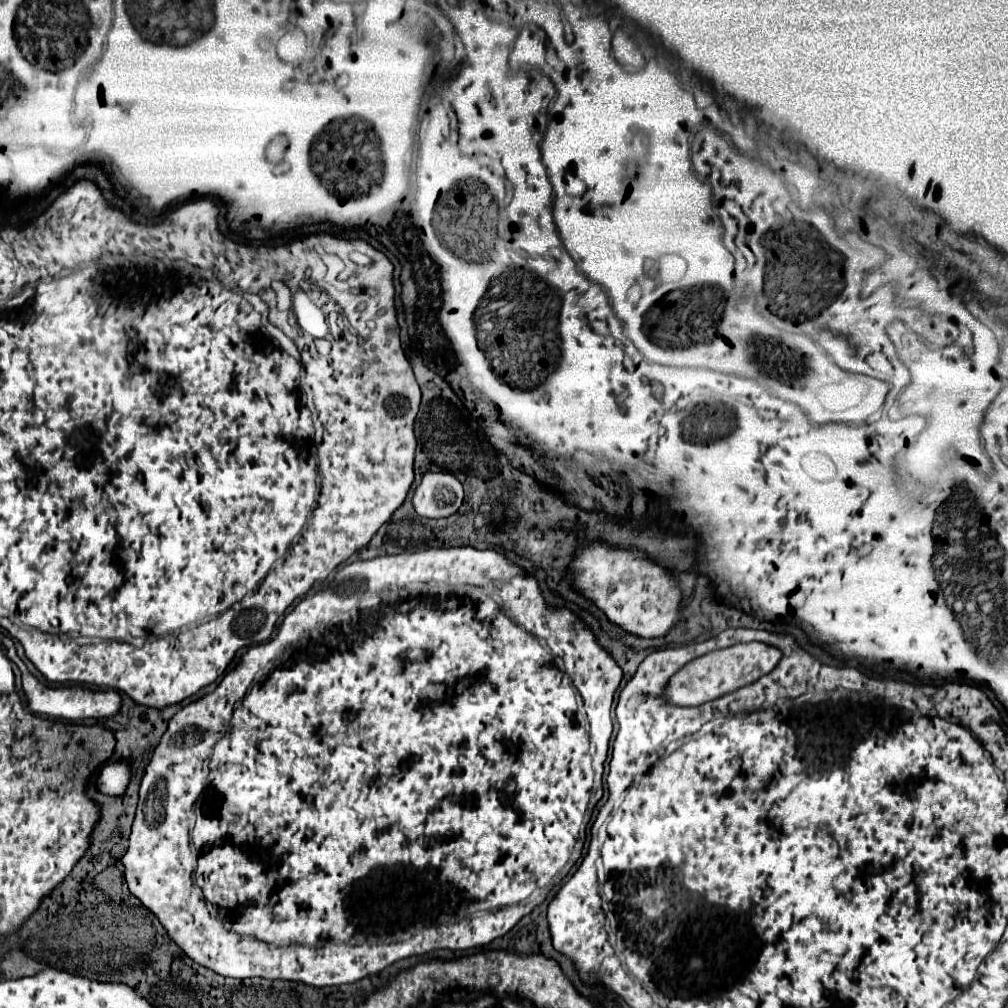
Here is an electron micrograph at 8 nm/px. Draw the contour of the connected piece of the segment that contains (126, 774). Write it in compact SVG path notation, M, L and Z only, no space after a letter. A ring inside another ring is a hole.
M119 760L111 766L105 766L97 778L97 790L107 796L123 796L131 780L131 764L127 760Z

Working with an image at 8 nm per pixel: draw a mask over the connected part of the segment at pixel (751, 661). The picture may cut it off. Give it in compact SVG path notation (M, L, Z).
M761 642L735 644L731 648L709 652L705 656L691 660L669 680L669 686L665 690L667 702L673 706L699 706L703 702L729 694L741 686L747 686L763 674L769 674L771 668L777 666L779 660L781 660L781 650L775 646L761 644Z

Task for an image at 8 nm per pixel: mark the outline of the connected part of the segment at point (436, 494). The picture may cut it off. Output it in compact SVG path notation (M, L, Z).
M427 472L413 494L413 508L425 518L447 518L463 504L461 482L445 472Z

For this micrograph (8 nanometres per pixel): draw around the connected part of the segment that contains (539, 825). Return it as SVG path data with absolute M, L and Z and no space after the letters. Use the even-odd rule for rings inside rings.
M459 546L459 548L427 548L419 552L405 552L397 556L377 556L371 560L357 560L337 570L335 574L337 588L323 588L315 594L307 594L281 622L277 636L269 640L267 644L259 644L249 648L241 660L223 676L219 686L201 696L199 700L183 706L167 726L167 732L163 734L159 746L153 752L153 758L149 766L145 768L145 776L141 780L139 788L139 806L135 814L135 822L129 836L129 848L125 856L121 858L125 866L125 882L135 894L141 904L151 910L163 928L167 930L167 936L197 964L229 978L269 978L269 980L297 980L303 984L311 984L317 988L323 986L341 986L347 982L357 982L365 976L379 974L383 968L391 966L397 960L409 958L409 956L421 956L429 954L433 950L469 950L477 946L485 946L491 940L505 936L525 914L529 914L539 902L547 898L547 894L553 890L555 884L559 884L559 872L565 870L573 846L579 838L579 826L583 822L583 814L587 810L591 790L593 790L593 766L591 766L591 752L589 750L607 750L609 738L611 738L611 704L615 690L621 684L623 672L619 664L613 660L613 656L597 642L597 636L589 628L589 624L581 622L569 608L565 606L549 606L541 594L539 580L535 576L529 576L525 568L519 564L507 560L503 554L495 550L475 550L471 546ZM573 686L577 688L583 704L577 704ZM557 802L577 802L577 806L569 806L569 810L561 808ZM195 816L193 830L189 830L189 818ZM375 870L375 880L367 880L369 874Z

